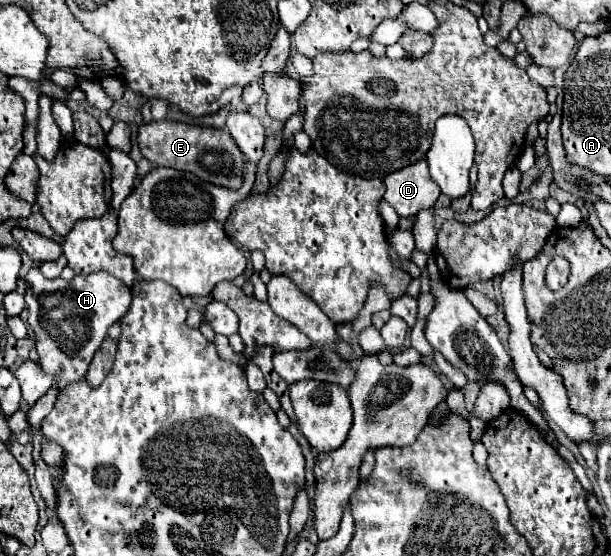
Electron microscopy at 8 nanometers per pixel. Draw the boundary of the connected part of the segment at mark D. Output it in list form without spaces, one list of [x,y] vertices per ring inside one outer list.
[[[419,160],[385,178],[385,200],[395,208],[399,216],[413,218],[415,212],[431,208],[439,198],[439,186],[431,180],[427,162]]]

